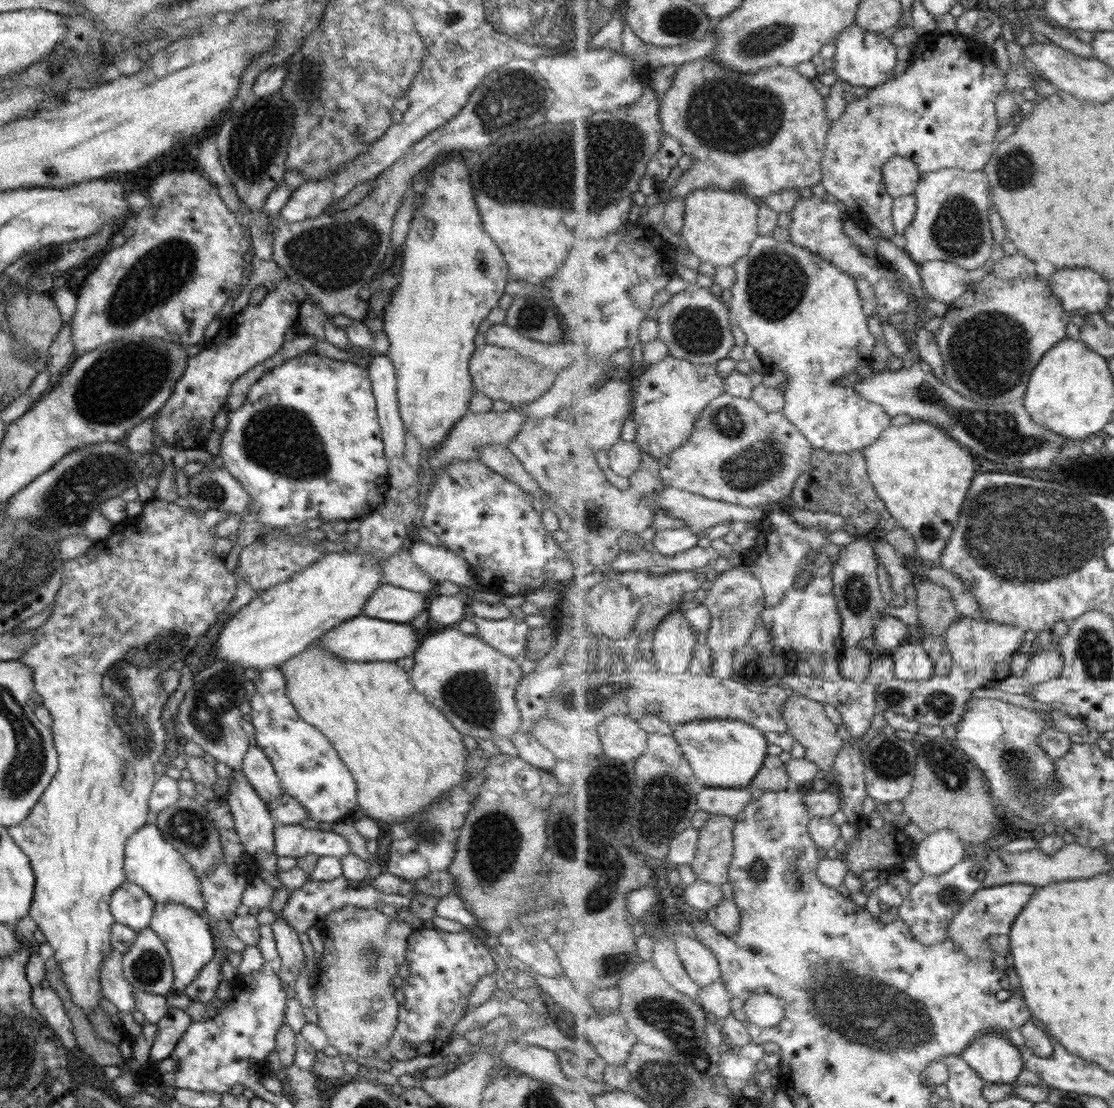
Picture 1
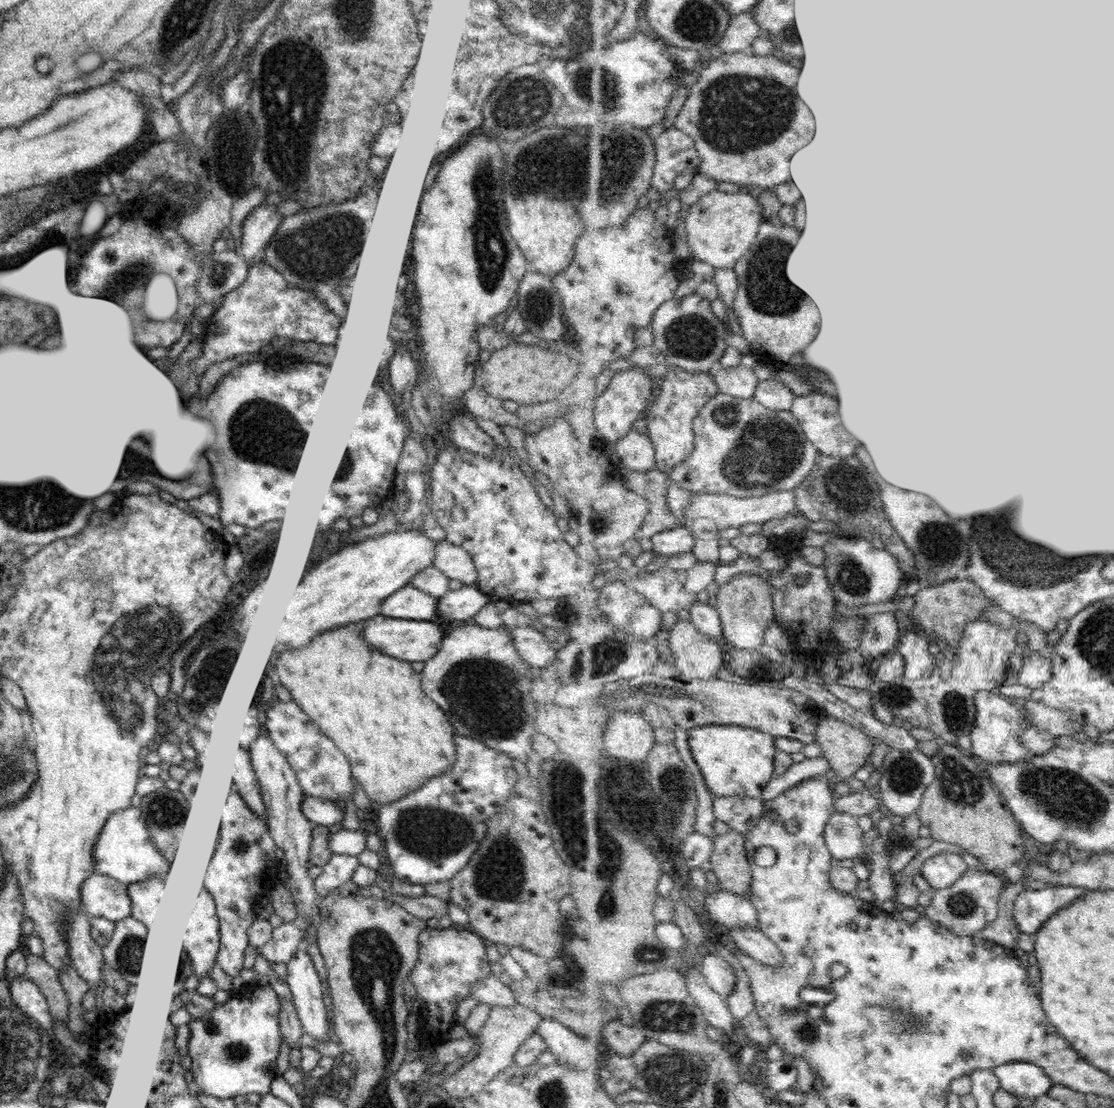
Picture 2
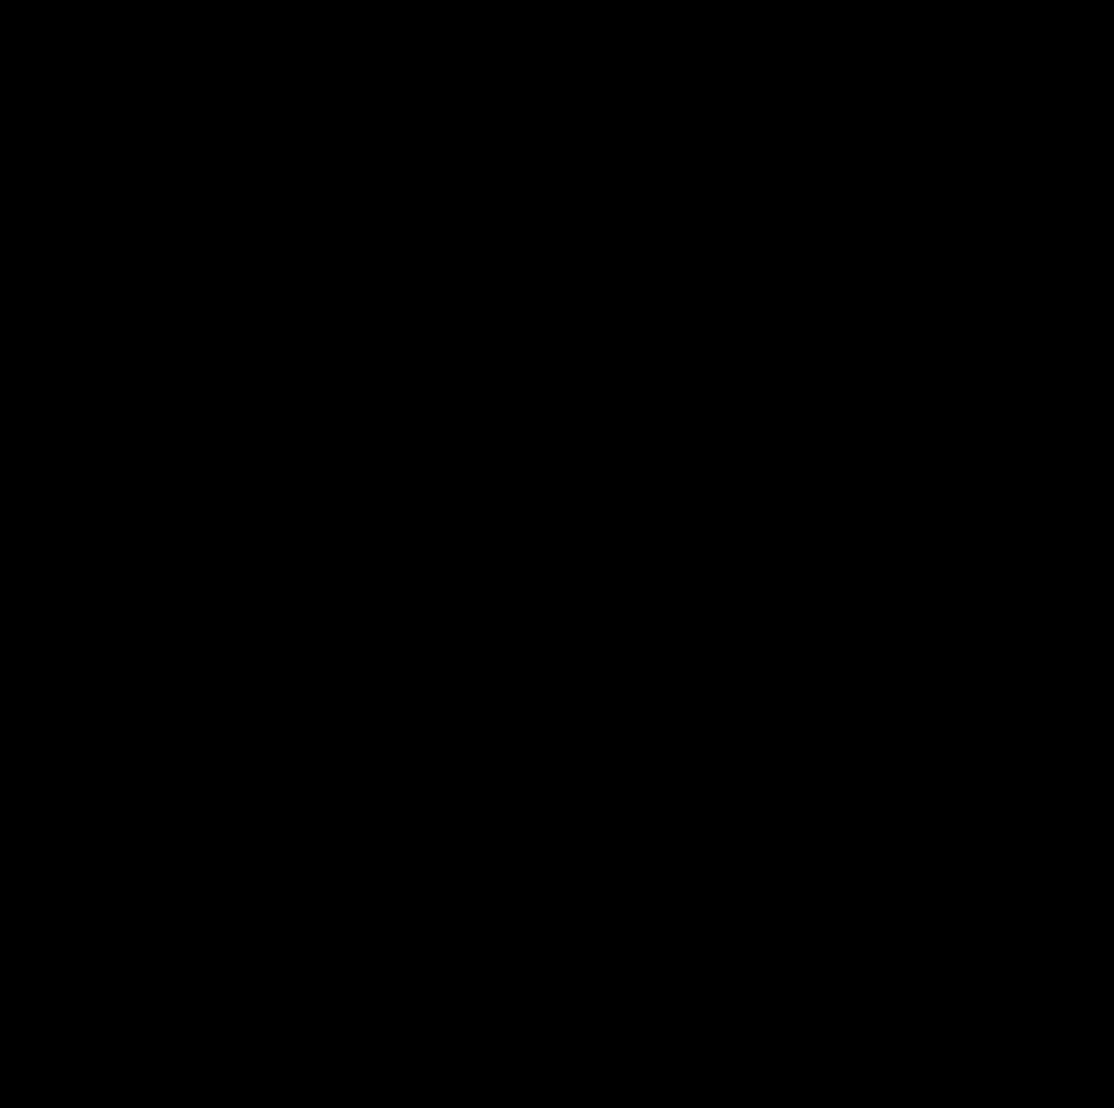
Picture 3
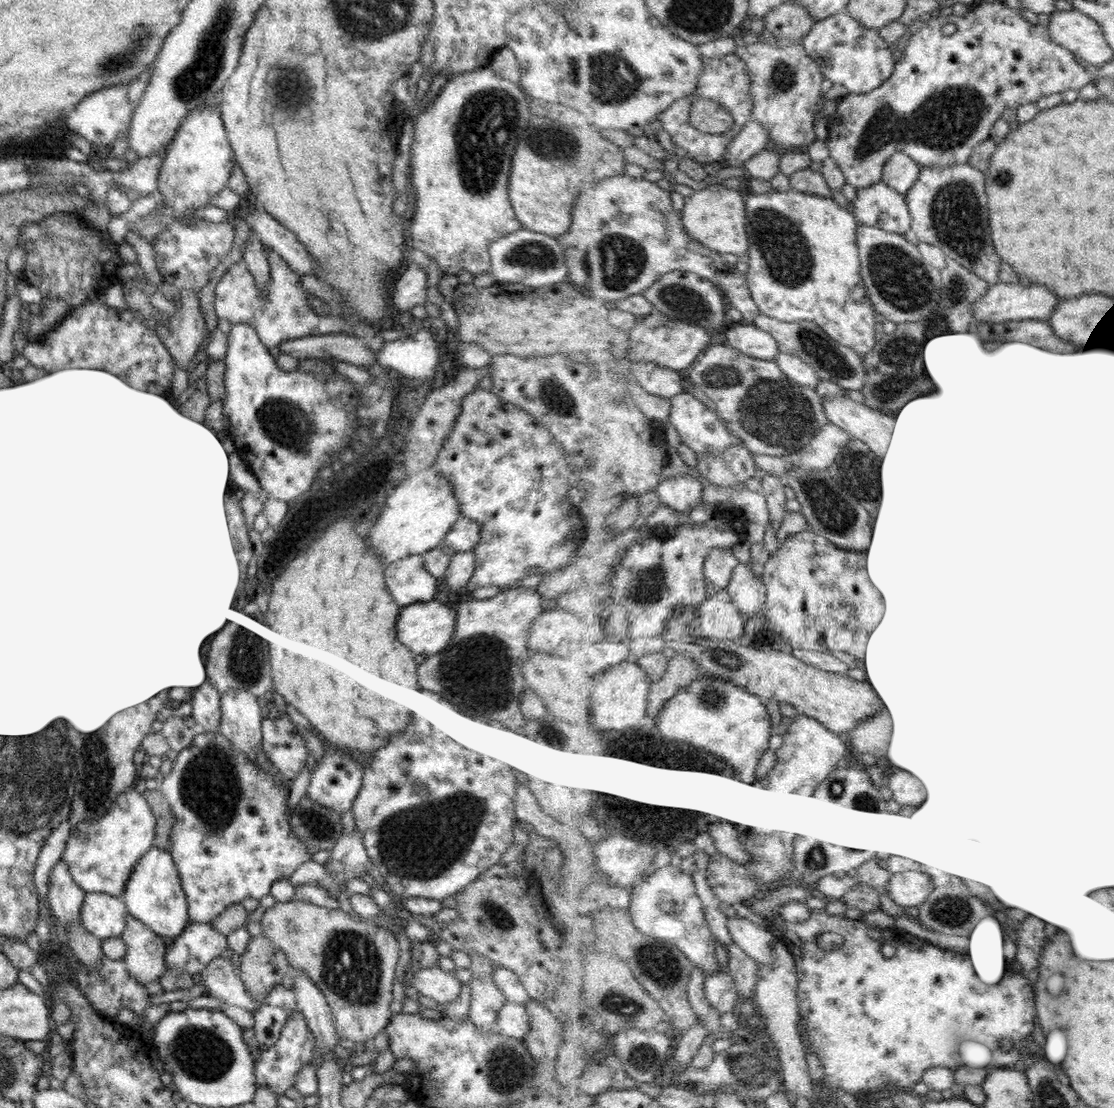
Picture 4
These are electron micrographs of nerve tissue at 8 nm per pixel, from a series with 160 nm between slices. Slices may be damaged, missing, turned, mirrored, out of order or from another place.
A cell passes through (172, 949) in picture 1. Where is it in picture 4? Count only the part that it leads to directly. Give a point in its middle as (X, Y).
(153, 892)

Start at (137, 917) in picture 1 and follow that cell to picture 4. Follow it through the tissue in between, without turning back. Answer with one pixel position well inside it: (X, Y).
(104, 916)

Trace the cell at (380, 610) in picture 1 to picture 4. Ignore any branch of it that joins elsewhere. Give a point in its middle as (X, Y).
(406, 577)

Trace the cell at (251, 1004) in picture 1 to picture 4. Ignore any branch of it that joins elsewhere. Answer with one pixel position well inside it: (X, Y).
(202, 1050)

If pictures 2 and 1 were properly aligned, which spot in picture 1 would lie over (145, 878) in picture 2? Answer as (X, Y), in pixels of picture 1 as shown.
(162, 883)

